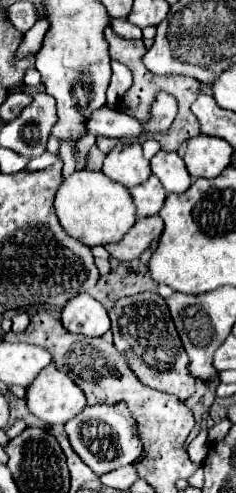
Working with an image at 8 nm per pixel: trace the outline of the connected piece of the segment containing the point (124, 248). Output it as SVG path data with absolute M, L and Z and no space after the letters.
M159 215L143 217L137 219L137 223L129 229L125 239L121 239L119 243L105 245L105 249L119 261L131 261L139 257L145 249L149 249L149 245L155 239L159 239L161 233L163 233L163 219Z

